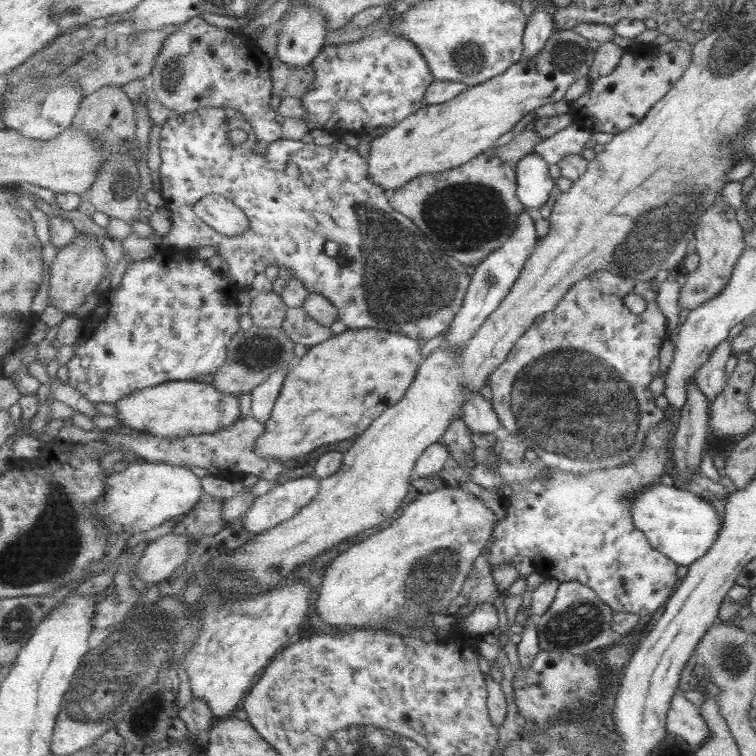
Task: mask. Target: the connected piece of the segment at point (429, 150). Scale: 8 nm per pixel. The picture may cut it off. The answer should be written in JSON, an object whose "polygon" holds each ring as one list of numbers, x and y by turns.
{"polygon":[[558,30,546,41,545,47,536,56,524,58,506,73,480,86,470,87,454,101,445,102,445,104,428,104,422,110,415,112,411,117,403,120,400,126,391,127,387,133,372,142,371,154,368,156,371,163,371,177,392,194,399,188,404,188,415,178,460,168,474,161,481,154,494,150,496,148,494,142,500,140,500,136,512,132,526,112,535,111,538,106,544,106,544,104,561,101,565,98,570,84,577,78,587,76,594,52,588,43,589,40,579,31]]}

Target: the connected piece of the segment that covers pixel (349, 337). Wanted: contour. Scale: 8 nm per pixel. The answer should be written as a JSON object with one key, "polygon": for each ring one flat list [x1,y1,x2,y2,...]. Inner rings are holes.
{"polygon":[[349,329,313,346,284,383,257,451,268,458,296,459,320,446,362,436,372,422,406,396,422,362,423,340,384,329]]}

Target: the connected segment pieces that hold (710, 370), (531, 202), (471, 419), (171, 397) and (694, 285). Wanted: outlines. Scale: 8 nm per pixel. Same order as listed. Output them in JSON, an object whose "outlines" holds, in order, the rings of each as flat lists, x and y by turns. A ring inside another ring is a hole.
{"outlines":[[[726,338,724,343,720,343,714,348,714,352,708,357,708,361,700,367,695,376,695,383,710,403,727,385,728,375,725,372,725,367,731,355,733,355,732,345]],[[533,152,524,156,517,168,519,197,526,208,538,208,548,200,554,182,548,174,548,163]],[[465,386,467,401,465,404,464,419,475,433,494,434,501,424,501,418,496,412,495,406,480,392,471,390]],[[168,381,163,385,137,390,116,404,123,425,158,437,187,438,213,434,240,423,243,407,239,395,220,390,213,383]],[[721,188,719,197,697,220,693,243,699,256,699,265,696,270,684,272,686,282,680,288,678,298,680,310,695,310,720,294,724,286,728,285,728,279,732,276,734,265,746,247,743,233,742,227,737,221,737,211,724,201]]]}

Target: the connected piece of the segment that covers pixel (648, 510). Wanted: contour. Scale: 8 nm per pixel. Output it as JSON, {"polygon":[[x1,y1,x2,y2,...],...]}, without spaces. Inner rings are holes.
{"polygon":[[667,479,641,488,631,496,629,508,634,526,641,530,648,542,678,566,691,564,710,550,722,524,716,509,701,496,678,488]]}

